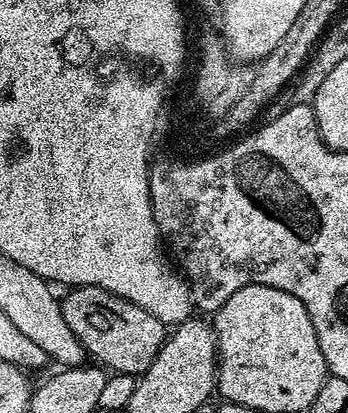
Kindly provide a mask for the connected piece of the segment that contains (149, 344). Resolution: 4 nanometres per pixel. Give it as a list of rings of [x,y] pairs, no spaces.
[[[73,287],[68,297],[63,297],[64,317],[70,330],[80,340],[89,357],[97,365],[122,376],[139,377],[154,362],[158,350],[164,345],[166,326],[154,314],[134,306],[120,296],[111,296],[101,288]]]

